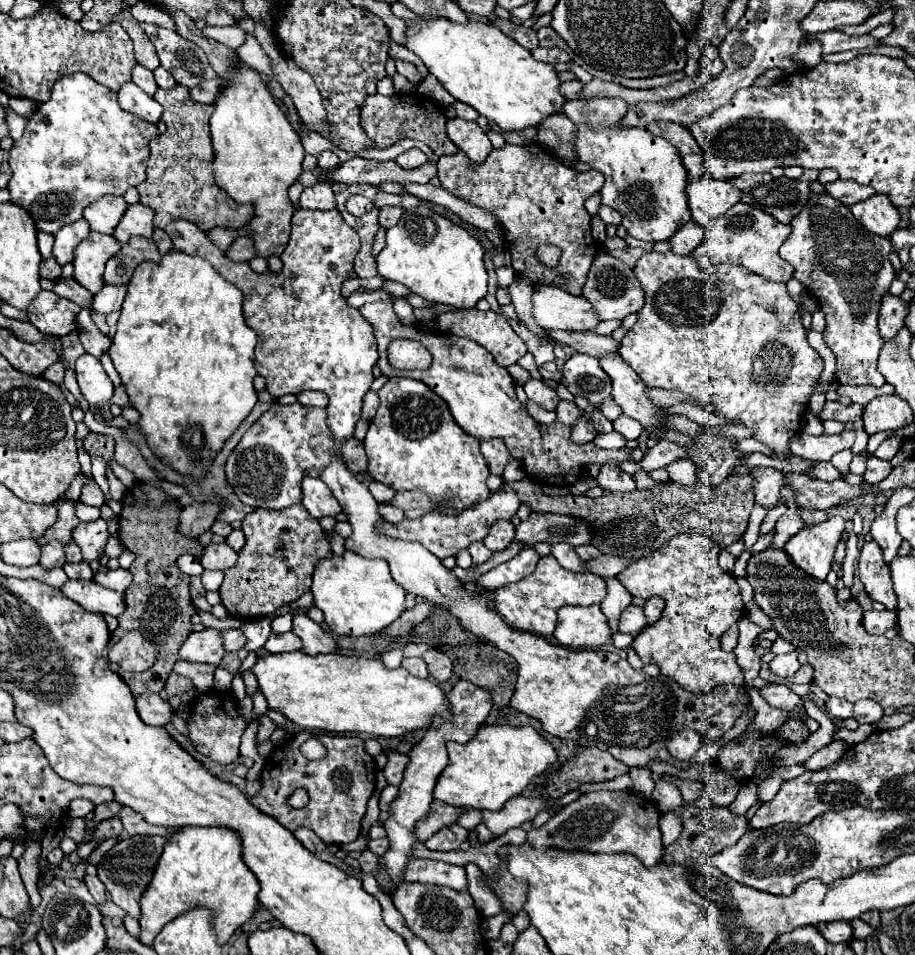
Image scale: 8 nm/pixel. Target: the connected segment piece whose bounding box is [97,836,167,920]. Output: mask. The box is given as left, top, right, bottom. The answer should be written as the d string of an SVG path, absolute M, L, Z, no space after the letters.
M133 836L133 838L121 840L119 844L115 844L99 862L97 876L105 884L111 900L119 908L123 908L127 916L131 916L135 920L141 918L139 900L153 878L153 870L157 866L157 860L163 852L165 842L167 842L167 838L161 838L161 836Z

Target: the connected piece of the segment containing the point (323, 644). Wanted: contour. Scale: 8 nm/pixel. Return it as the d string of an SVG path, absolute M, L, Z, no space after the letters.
M305 614L293 616L293 632L301 638L303 642L303 650L309 654L321 654L321 652L335 652L337 644L335 640L323 632L323 628L313 622L311 618L307 618Z

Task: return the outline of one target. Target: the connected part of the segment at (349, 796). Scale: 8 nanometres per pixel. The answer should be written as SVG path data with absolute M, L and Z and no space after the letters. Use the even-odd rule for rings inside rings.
M303 730L289 742L277 746L261 772L263 788L251 802L263 814L269 814L291 832L305 826L311 828L325 844L349 844L361 832L361 818L365 816L367 800L375 790L375 760L365 752L363 740L359 736L329 734L317 734L319 742L323 742L327 748L327 756L321 760L307 760L299 752L299 746L313 736L315 734ZM297 788L305 788L309 792L309 804L301 810L295 810L287 804L289 794Z

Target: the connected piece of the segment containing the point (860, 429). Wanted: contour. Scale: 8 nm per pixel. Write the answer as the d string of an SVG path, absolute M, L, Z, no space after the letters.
M862 419L854 421L854 430L856 434L854 445L851 451L854 455L858 455L866 451L869 435L865 432Z

